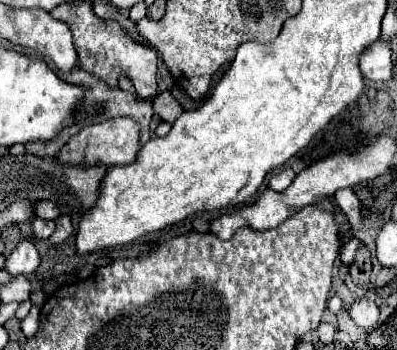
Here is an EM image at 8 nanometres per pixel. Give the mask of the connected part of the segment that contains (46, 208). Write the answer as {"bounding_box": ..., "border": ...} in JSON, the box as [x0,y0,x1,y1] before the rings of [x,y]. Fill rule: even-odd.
{"bounding_box":[36,200,60,220],"border":[[[40,200],[36,206],[36,216],[44,220],[56,220],[60,216],[60,208],[50,200]]]}

